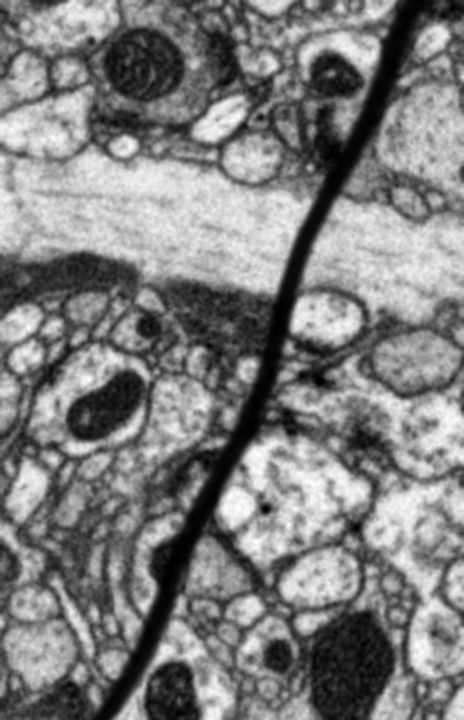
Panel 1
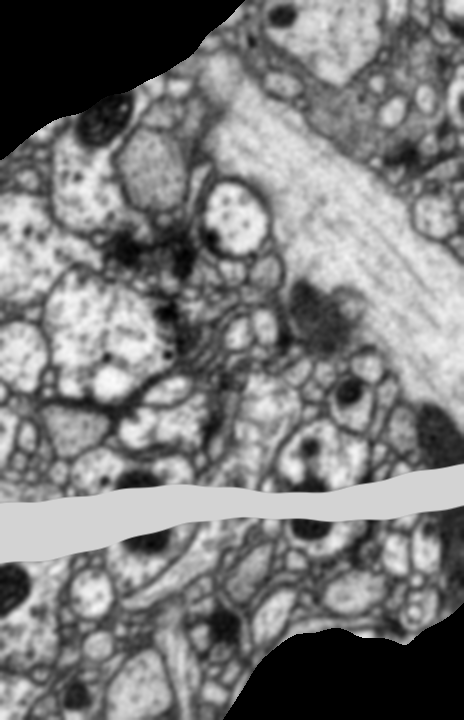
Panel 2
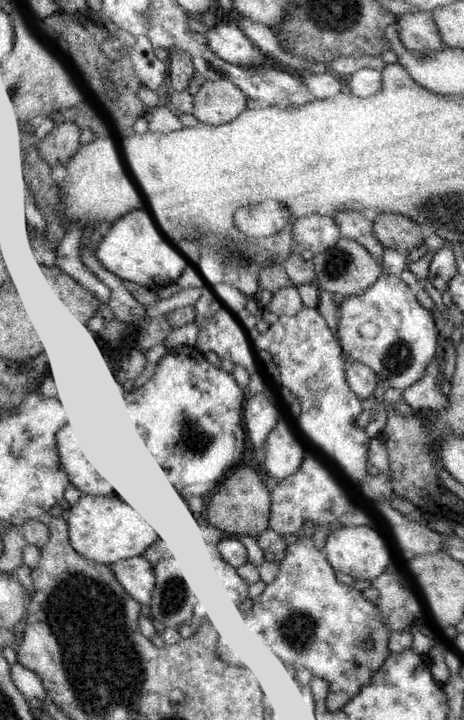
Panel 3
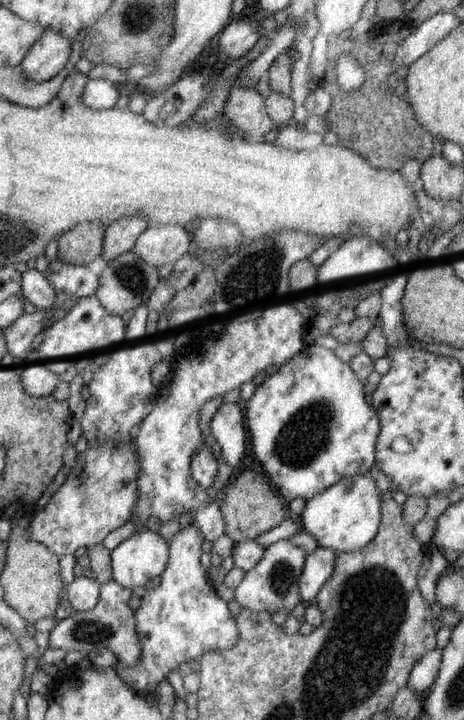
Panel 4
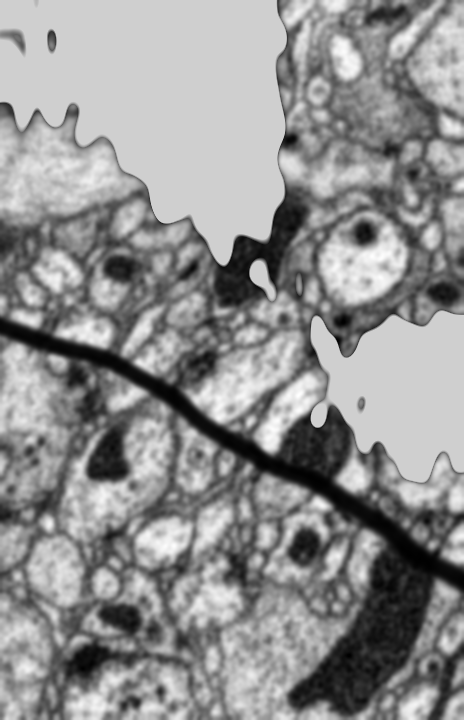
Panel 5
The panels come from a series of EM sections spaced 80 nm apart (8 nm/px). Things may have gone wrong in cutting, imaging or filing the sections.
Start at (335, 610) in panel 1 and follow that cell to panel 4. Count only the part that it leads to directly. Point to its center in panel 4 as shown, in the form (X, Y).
(318, 566)

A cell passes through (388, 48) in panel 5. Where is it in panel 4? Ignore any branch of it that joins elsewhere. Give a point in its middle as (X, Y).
(431, 32)

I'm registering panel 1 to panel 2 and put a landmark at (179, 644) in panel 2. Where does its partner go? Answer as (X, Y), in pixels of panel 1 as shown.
(54, 596)

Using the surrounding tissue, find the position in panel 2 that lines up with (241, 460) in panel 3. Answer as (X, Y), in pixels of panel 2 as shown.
(109, 402)

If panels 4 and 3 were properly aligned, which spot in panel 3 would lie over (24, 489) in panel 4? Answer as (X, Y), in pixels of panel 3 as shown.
(434, 501)

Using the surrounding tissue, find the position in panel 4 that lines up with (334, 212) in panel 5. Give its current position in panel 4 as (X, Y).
(337, 232)

